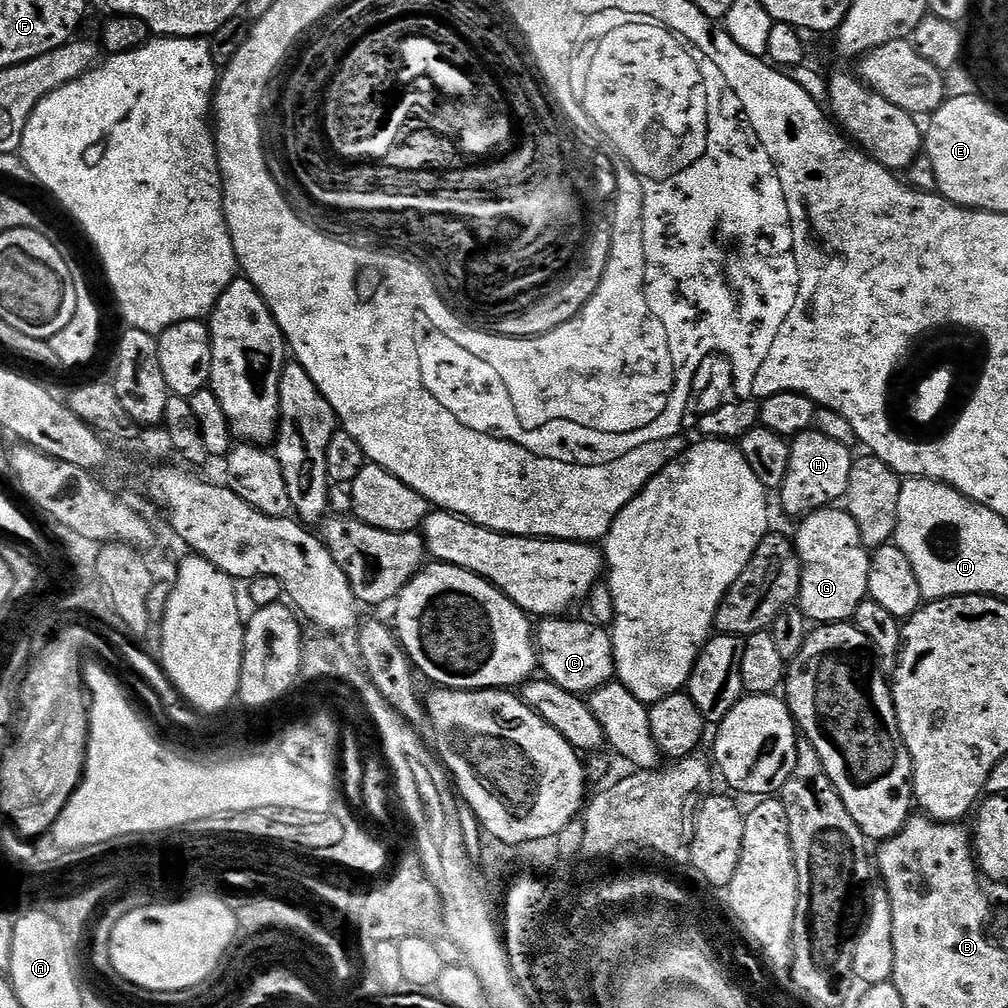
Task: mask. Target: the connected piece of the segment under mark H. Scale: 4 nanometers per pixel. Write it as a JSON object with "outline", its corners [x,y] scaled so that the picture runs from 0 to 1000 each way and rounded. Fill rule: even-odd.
{"outline":[[[812,428],[793,429],[791,433],[785,434],[784,462],[780,466],[777,482],[772,486],[775,502],[789,514],[797,514],[804,508],[811,508],[813,504],[836,497],[841,491],[846,455],[844,443]]]}

